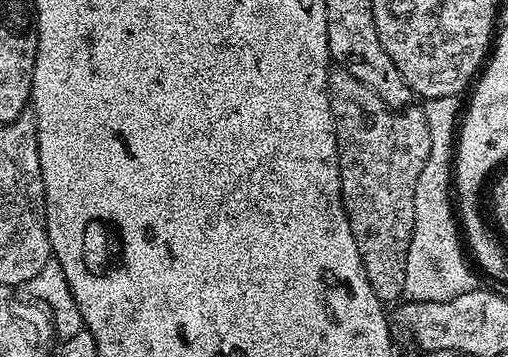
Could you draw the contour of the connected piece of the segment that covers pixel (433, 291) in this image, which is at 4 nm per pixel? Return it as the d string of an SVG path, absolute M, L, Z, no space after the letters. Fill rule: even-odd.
M444 96L425 100L423 107L427 130L431 134L431 154L427 154L423 174L419 174L419 182L415 182L415 226L411 246L407 250L405 296L419 302L447 302L478 287L473 277L474 269L465 265L466 253L459 235L455 200L451 195L455 184L455 137L459 132L463 100L461 96Z

